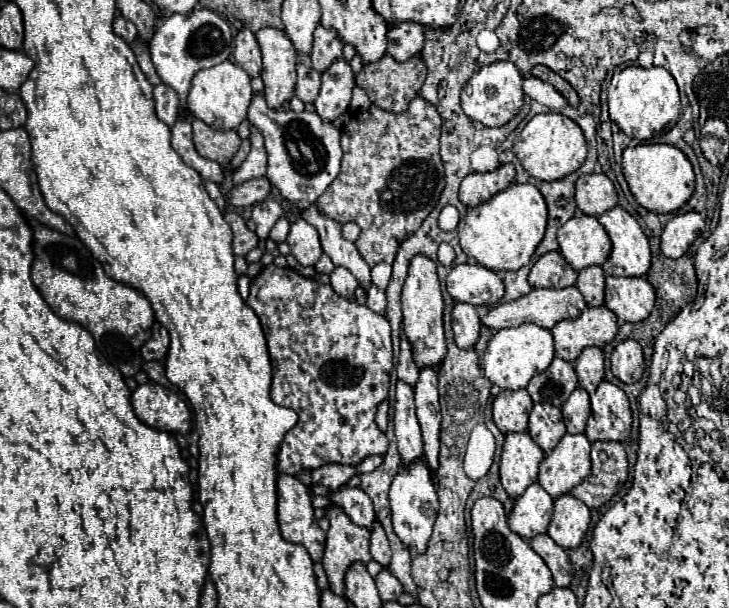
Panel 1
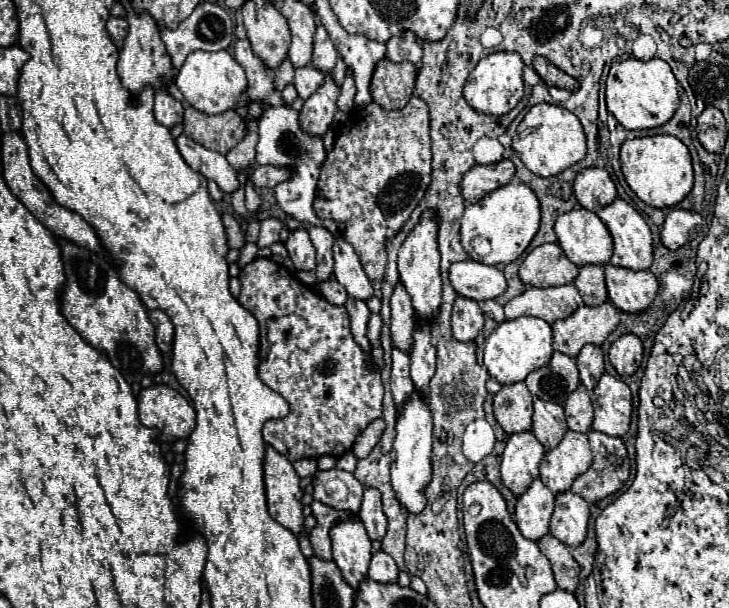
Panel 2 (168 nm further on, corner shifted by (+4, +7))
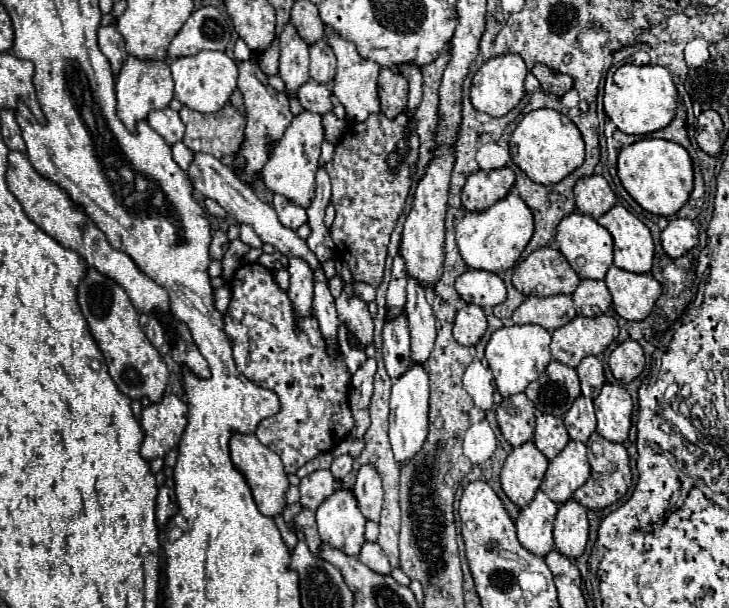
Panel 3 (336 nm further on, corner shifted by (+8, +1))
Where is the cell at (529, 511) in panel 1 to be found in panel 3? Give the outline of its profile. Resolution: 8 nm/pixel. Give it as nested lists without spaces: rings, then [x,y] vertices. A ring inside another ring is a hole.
[[[536,492],[534,500],[520,510],[516,518],[518,540],[520,544],[536,556],[546,556],[554,548],[552,540],[552,522],[558,512],[558,506],[544,494]]]

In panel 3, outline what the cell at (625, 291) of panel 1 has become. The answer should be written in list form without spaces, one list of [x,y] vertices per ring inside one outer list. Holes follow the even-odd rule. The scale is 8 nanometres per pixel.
[[[610,266],[604,282],[612,294],[616,314],[626,320],[644,320],[662,292],[660,282],[650,274],[632,274],[616,266]]]

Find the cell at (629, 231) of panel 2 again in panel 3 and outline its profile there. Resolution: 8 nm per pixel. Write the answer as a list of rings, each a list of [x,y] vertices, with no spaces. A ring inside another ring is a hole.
[[[616,204],[598,218],[614,238],[614,266],[626,272],[650,272],[654,260],[654,242],[650,230],[632,216],[624,206]]]

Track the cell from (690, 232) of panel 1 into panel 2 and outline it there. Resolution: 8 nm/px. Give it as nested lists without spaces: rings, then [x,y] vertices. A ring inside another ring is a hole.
[[[674,208],[662,226],[662,244],[668,250],[678,250],[682,244],[698,234],[698,224],[702,226],[702,216],[698,212]]]

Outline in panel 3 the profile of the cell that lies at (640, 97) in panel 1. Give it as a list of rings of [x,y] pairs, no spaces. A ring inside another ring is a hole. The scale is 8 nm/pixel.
[[[624,64],[606,78],[604,112],[624,134],[650,134],[666,128],[676,114],[676,86],[664,66]]]

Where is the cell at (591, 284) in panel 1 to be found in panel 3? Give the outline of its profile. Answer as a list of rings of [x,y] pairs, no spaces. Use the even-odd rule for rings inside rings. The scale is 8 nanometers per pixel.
[[[580,280],[572,298],[576,304],[576,312],[588,318],[602,316],[612,304],[610,292],[602,280]]]

